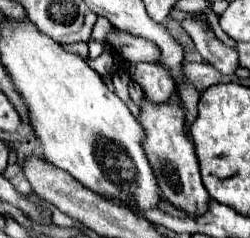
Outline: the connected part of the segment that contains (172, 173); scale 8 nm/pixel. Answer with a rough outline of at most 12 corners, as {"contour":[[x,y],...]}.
{"contour":[[142,104],[162,196],[198,218],[210,196],[182,108]]}

